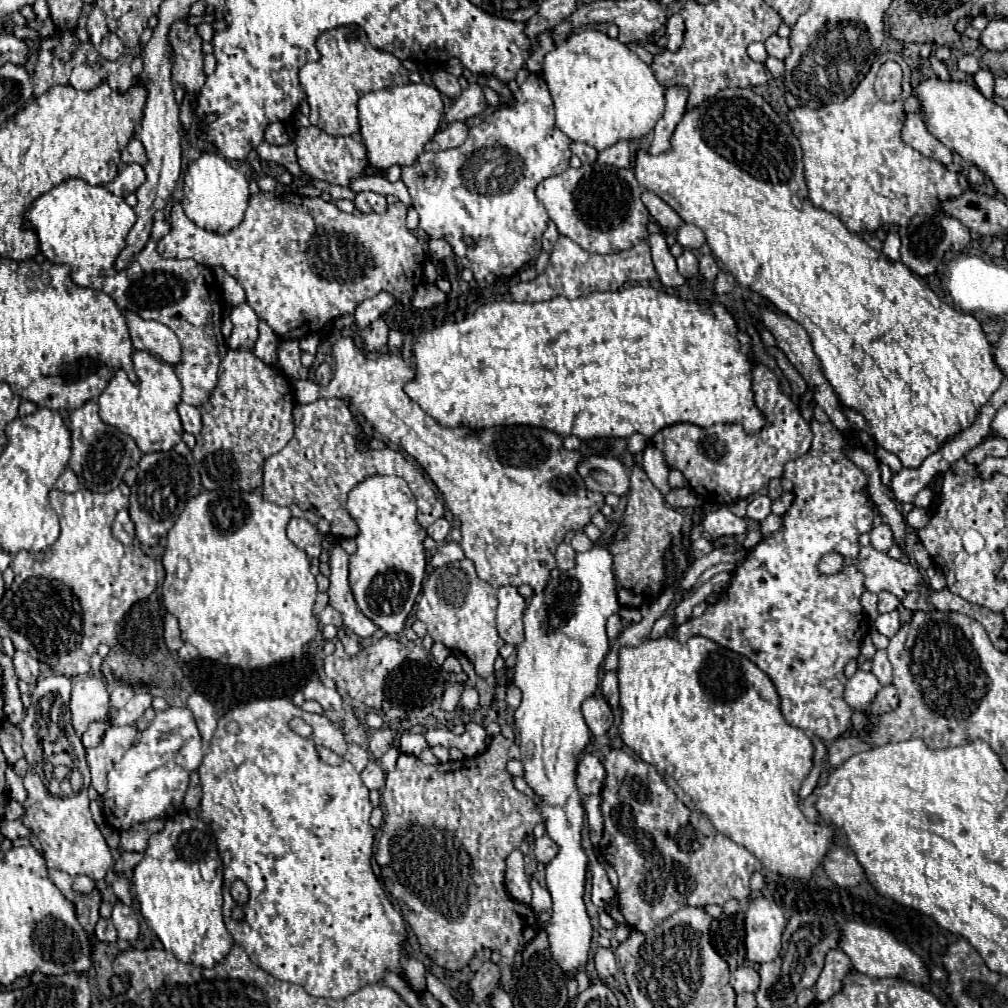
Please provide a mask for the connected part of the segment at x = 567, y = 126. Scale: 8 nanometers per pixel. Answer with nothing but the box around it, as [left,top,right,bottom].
[542,29,664,151]

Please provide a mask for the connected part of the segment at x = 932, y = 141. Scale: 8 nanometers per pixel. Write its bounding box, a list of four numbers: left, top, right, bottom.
[902,113,952,165]

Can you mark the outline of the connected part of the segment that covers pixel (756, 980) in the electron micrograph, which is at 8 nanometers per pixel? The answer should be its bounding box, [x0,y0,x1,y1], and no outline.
[730,967,760,993]

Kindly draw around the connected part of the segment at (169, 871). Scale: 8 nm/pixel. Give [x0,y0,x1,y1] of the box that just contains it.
[132,813,234,969]

